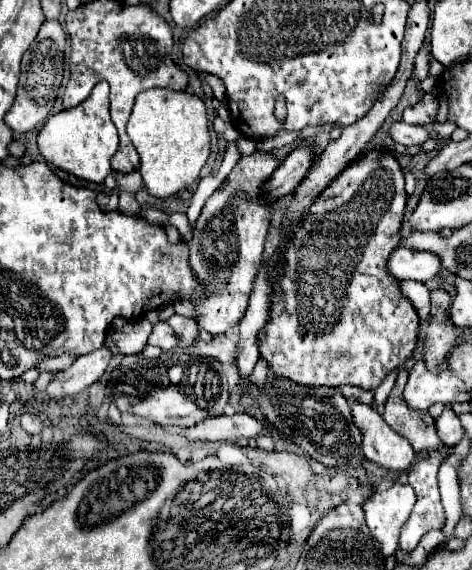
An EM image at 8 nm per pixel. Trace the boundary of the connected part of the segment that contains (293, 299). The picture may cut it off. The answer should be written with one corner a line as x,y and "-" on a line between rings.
374,148
366,152
362,158
354,160
324,192
318,196
318,200
312,204
310,212
306,214
306,220
302,220
302,228
298,228
298,236
294,236
294,244
290,244
290,252
286,252
286,264
278,268
278,296
274,296
274,308
270,312
270,328
266,328
266,336
262,336
262,358
268,362
270,370
274,374
286,376
298,384
306,386
358,386
364,390
376,390
382,380
404,364
406,358
412,356
418,340
418,328
420,318
414,310
414,306
400,294
398,282
392,276
386,276
386,256
394,248
398,248
400,242
400,226
406,206
406,192
404,192
404,176
398,160
392,152
386,148

